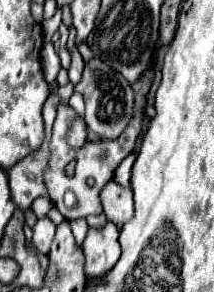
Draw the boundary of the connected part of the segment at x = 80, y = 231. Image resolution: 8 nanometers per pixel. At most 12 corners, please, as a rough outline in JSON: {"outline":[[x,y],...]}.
{"outline":[[86,219],[69,224],[77,245],[81,246],[89,229]]}

